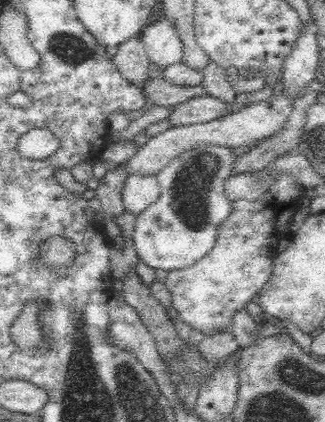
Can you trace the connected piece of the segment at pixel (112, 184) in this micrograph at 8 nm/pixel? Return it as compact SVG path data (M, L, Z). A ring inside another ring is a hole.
M118 164L113 171L107 171L100 179L97 187L97 199L101 203L102 212L112 218L118 218L126 209L123 207L122 186L128 177L126 166Z

